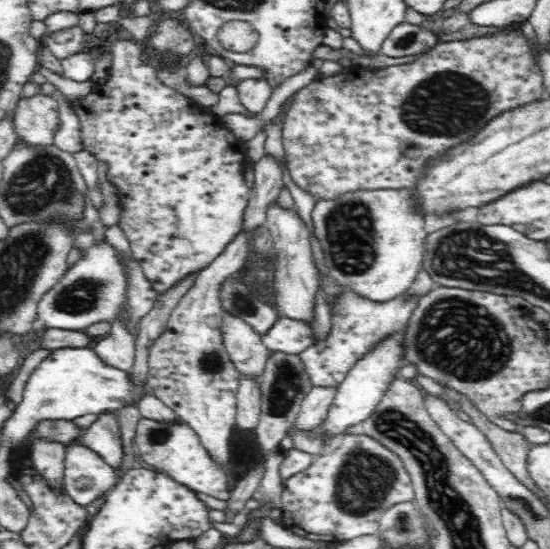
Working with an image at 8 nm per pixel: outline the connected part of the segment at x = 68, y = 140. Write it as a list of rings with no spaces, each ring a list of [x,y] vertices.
[[[59,93],[55,98],[59,100],[60,120],[58,128],[54,131],[54,145],[71,154],[83,150],[80,121],[73,111],[71,100]]]

